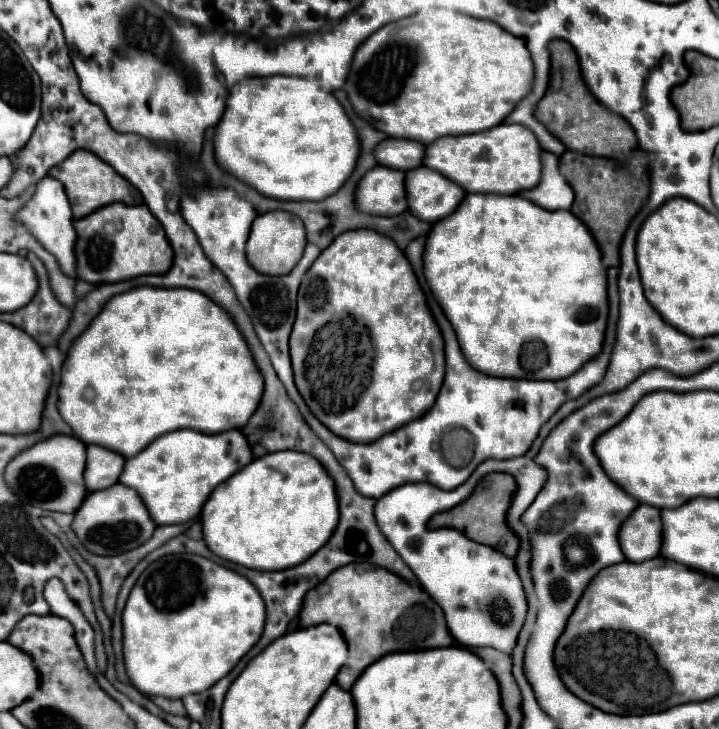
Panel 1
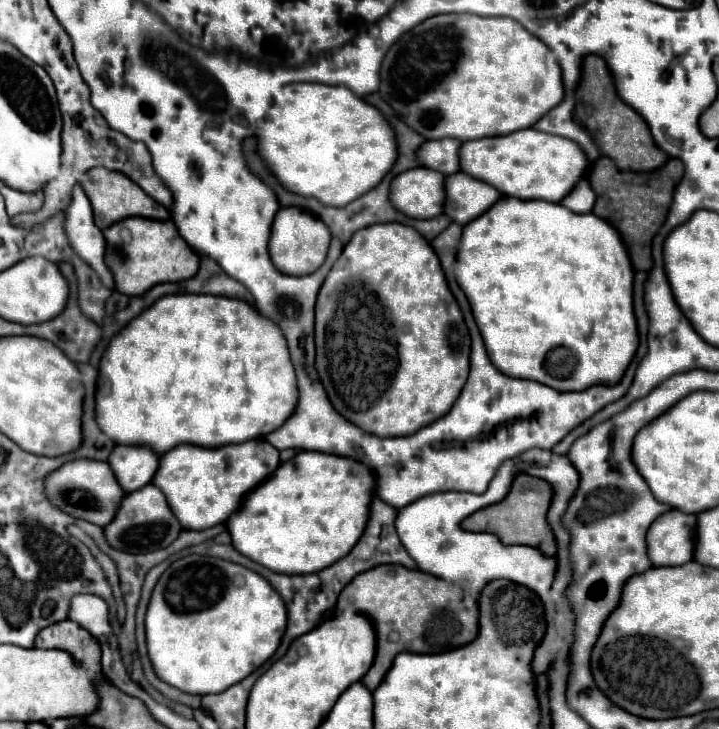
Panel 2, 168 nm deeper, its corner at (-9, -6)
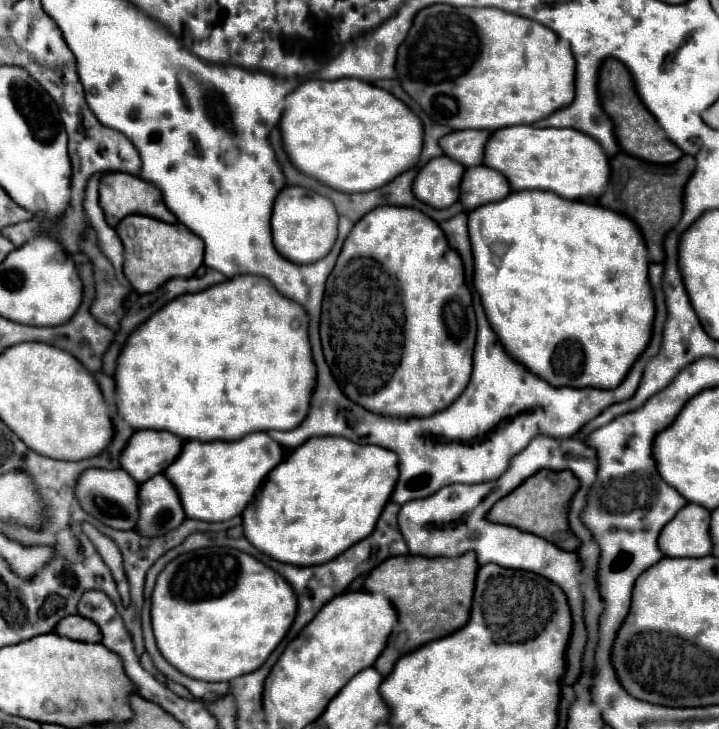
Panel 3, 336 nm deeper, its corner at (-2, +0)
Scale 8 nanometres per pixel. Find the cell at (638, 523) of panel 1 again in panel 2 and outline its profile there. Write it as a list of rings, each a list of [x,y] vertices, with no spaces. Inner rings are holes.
[[[677,509],[661,515],[647,533],[647,547],[655,567],[683,565],[693,559],[693,515]]]

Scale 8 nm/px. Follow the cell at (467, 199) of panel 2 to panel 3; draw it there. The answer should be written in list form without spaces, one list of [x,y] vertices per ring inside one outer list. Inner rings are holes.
[[[482,165],[468,167],[462,175],[458,201],[466,211],[472,211],[482,203],[504,199],[506,191],[510,191],[510,185],[502,179],[502,175],[498,175],[498,171],[490,171],[490,167]]]

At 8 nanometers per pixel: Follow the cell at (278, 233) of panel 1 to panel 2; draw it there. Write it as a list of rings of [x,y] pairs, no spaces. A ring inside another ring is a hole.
[[[283,207],[275,215],[275,223],[269,239],[269,253],[271,253],[271,261],[281,273],[309,275],[317,271],[327,257],[329,243],[331,243],[329,227],[313,213],[303,211],[299,207]]]

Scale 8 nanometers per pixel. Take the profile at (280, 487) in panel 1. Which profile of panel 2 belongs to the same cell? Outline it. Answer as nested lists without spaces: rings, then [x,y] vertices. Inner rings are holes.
[[[301,451],[295,459],[279,467],[279,475],[275,471],[265,485],[259,485],[245,497],[241,509],[229,517],[227,527],[235,549],[249,559],[263,563],[277,573],[317,573],[333,565],[333,561],[339,561],[357,543],[361,529],[365,529],[365,521],[369,521],[369,501],[373,501],[373,473],[369,473],[369,469],[357,465],[357,461],[349,461],[349,457]]]

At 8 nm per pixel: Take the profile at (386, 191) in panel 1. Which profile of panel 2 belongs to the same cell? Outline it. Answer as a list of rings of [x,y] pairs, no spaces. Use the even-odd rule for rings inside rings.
[[[409,169],[393,179],[391,203],[407,217],[437,217],[445,205],[445,177],[445,173],[433,173],[433,169]]]

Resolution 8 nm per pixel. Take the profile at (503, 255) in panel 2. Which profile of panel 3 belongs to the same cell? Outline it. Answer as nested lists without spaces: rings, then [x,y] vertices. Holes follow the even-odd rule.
[[[512,191],[502,201],[488,203],[470,211],[468,233],[470,233],[472,257],[474,257],[474,289],[480,293],[488,323],[498,335],[504,351],[516,363],[524,365],[528,371],[532,371],[552,387],[598,387],[598,389],[618,387],[618,383],[626,377],[626,371],[632,367],[636,357],[648,345],[652,319],[654,319],[654,301],[648,283],[646,245],[634,221],[630,221],[624,215],[618,215],[612,209],[604,209],[600,205],[588,205],[582,201],[570,201],[560,195],[554,195],[552,191]]]

